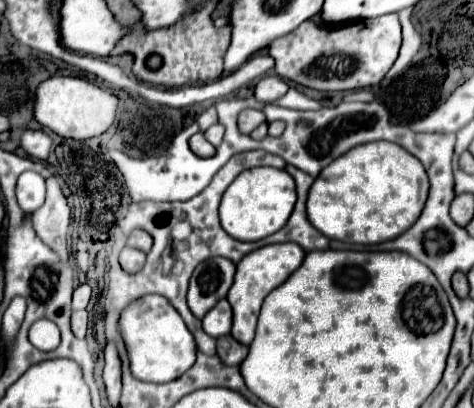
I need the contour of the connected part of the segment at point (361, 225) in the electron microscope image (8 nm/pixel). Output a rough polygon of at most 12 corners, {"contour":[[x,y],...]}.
{"contour":[[397,143],[353,147],[317,175],[307,219],[375,245],[417,221],[429,181]]}

